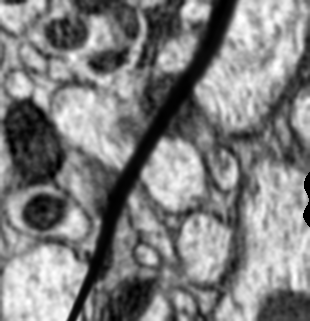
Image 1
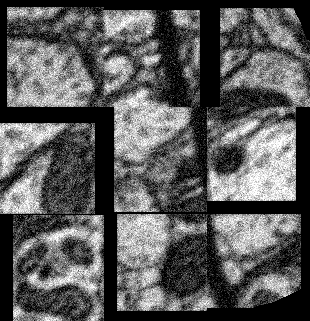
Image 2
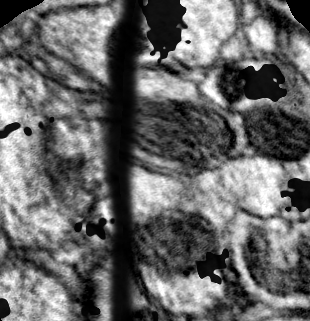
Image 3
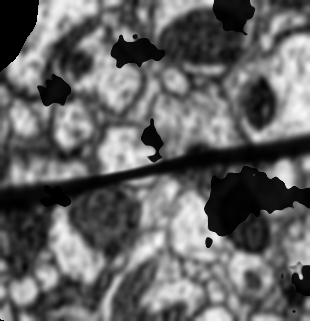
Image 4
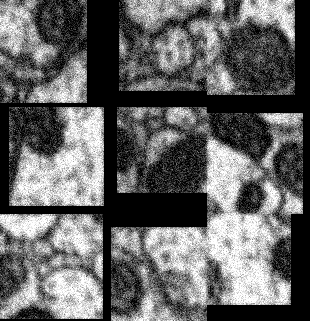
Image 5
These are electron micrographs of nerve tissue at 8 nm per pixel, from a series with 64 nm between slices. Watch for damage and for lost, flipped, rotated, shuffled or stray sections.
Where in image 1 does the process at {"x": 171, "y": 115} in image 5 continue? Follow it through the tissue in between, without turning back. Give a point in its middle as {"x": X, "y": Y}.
{"x": 149, "y": 257}

